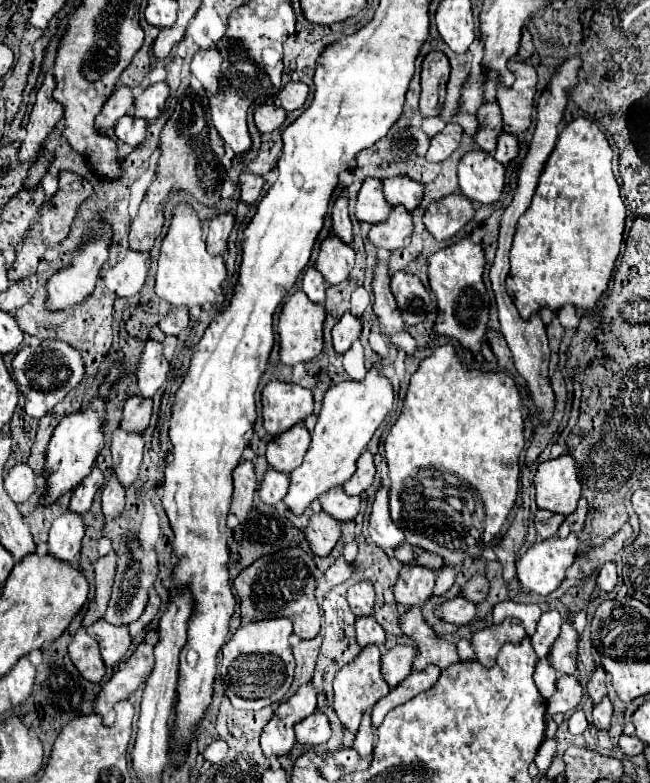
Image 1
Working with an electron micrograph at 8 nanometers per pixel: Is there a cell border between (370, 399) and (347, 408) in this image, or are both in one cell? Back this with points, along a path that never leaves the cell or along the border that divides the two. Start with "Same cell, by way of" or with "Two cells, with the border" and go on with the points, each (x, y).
Same cell, by way of (359, 408)

